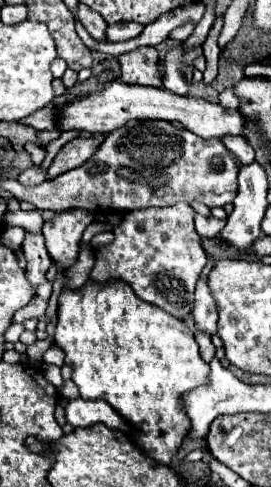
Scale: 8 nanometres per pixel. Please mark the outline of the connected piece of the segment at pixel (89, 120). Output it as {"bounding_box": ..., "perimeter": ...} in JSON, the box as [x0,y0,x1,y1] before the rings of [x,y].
{"bounding_box":[60,81,246,139],"perimeter":[[[122,81],[108,83],[100,93],[92,93],[90,97],[76,99],[60,111],[60,131],[68,129],[84,129],[90,133],[110,133],[132,119],[162,119],[162,121],[180,121],[188,131],[196,133],[202,139],[222,139],[226,135],[242,135],[246,129],[246,117],[242,117],[240,109],[224,109],[220,103],[210,103],[200,97],[178,97],[176,93],[168,93],[166,89],[142,87],[142,85],[126,85]]]}

